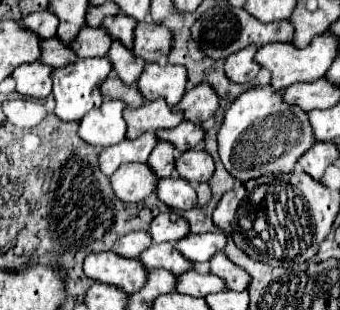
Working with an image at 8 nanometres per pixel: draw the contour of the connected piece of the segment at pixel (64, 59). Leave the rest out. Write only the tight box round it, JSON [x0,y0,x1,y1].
[40,37,78,69]

